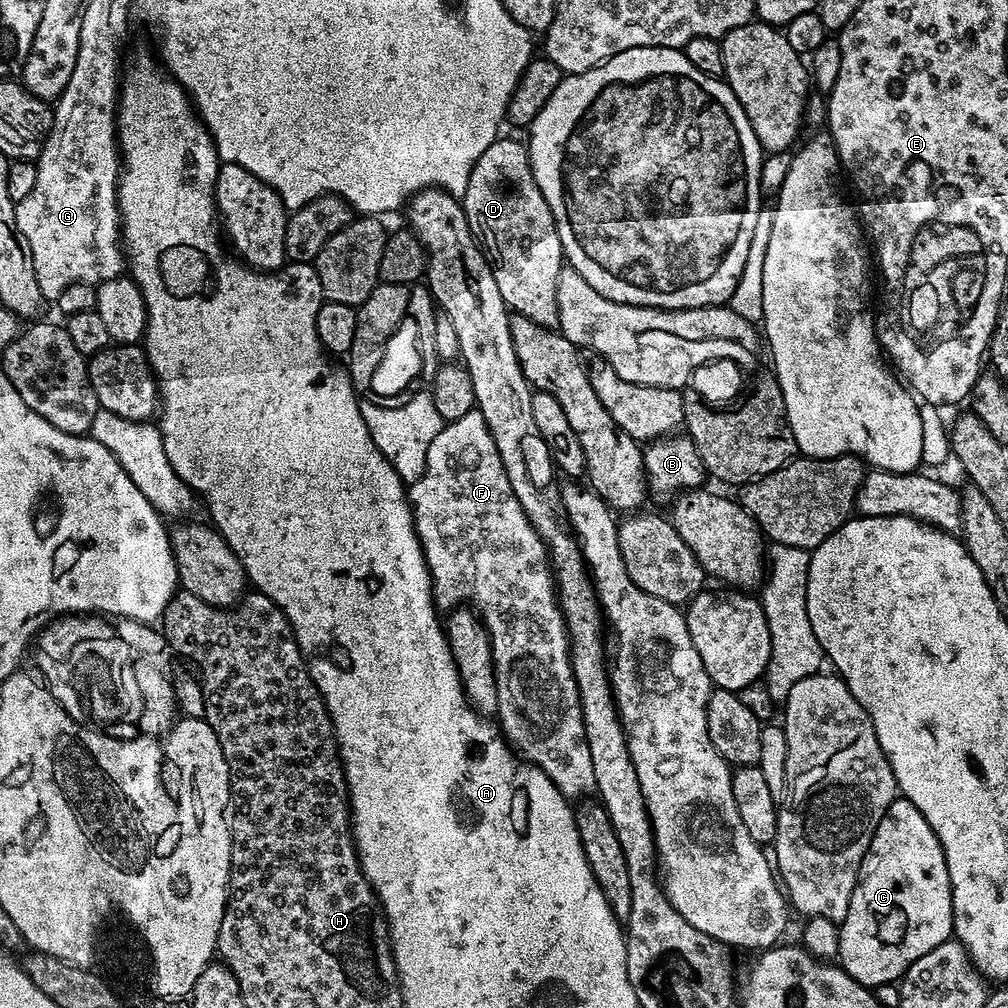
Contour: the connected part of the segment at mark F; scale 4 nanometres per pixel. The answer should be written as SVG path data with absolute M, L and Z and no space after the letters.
M478 411L462 414L462 418L449 420L444 428L430 442L426 450L426 470L407 489L406 495L412 510L412 526L416 529L416 536L420 539L420 549L424 555L425 566L431 577L432 599L437 609L451 610L459 608L467 602L472 611L484 622L484 629L488 632L492 647L492 665L496 679L496 706L494 709L498 727L504 733L504 739L527 763L536 765L543 770L554 782L554 786L563 796L575 798L584 796L595 789L594 766L590 762L590 746L586 742L586 730L582 718L582 706L576 679L572 673L572 653L568 643L568 628L564 624L564 615L560 613L560 602L556 595L556 582L552 575L552 566L548 558L548 548L542 538L534 530L530 518L522 510L514 490L510 486L510 478L506 478L506 466L502 466L502 458L498 456L498 446L494 446L494 438L490 438L490 430L486 426L486 418Z

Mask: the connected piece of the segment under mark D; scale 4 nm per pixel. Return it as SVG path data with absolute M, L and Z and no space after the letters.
M497 138L486 150L486 154L474 162L474 170L470 170L470 182L466 182L466 194L462 197L466 222L470 222L476 243L488 257L494 282L498 282L498 291L502 293L509 309L530 318L530 322L538 322L538 326L559 329L558 274L566 267L566 261L554 214L550 206L546 206L546 198L542 198L538 182L534 182L527 147L521 141L519 144L516 140L504 139Z

